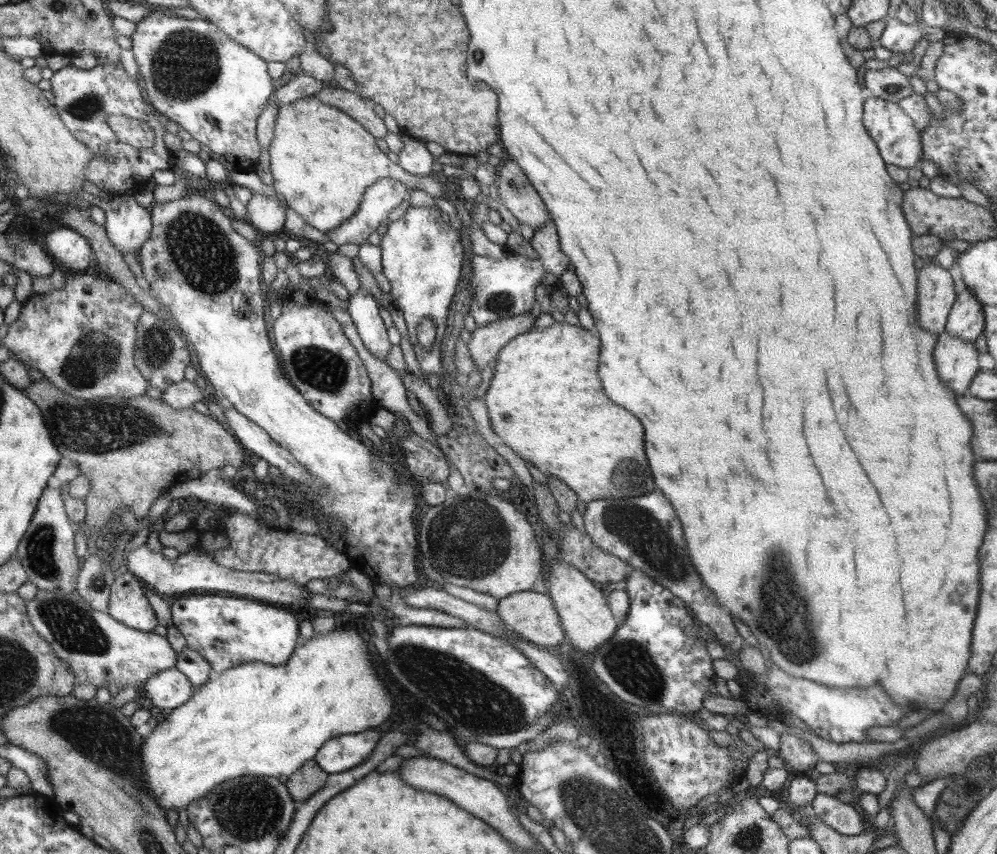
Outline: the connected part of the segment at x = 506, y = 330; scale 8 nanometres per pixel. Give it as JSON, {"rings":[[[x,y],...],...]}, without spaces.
{"rings":[[[525,312],[512,318],[497,320],[483,327],[477,326],[472,330],[467,347],[474,364],[478,364],[478,369],[485,368],[490,362],[494,362],[509,340],[530,331],[535,319],[532,313]]]}

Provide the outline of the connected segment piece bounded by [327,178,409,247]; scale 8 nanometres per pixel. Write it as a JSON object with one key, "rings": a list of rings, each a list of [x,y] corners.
{"rings":[[[393,178],[374,183],[364,194],[360,208],[352,218],[341,224],[336,231],[328,232],[328,238],[339,247],[366,243],[380,224],[388,221],[390,213],[409,196],[409,188]]]}

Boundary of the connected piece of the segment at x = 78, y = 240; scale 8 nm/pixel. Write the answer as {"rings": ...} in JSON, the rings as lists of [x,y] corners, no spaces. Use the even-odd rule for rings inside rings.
{"rings":[[[57,225],[46,236],[48,252],[72,272],[83,272],[92,264],[92,246],[77,230]]]}

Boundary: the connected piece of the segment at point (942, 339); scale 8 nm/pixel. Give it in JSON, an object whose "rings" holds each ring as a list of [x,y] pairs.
{"rings":[[[949,332],[938,335],[933,357],[942,384],[964,395],[974,376],[981,371],[974,342],[960,340]]]}

